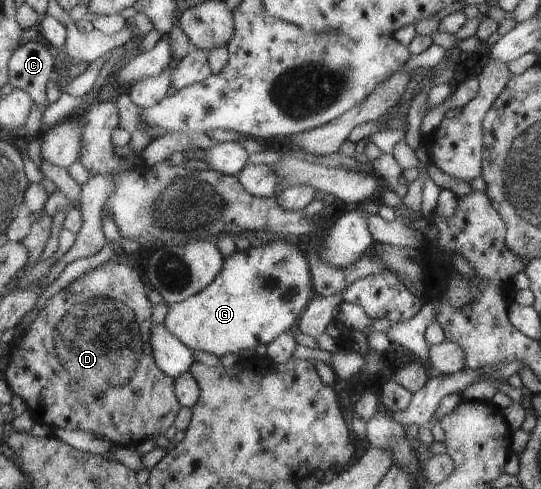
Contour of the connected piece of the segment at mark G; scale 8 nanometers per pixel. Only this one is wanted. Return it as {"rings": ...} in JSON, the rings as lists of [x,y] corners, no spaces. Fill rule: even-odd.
{"rings":[[[275,240],[237,250],[224,258],[224,268],[217,279],[208,288],[185,301],[168,306],[169,312],[165,318],[168,330],[186,343],[193,351],[207,351],[221,357],[227,353],[239,356],[252,351],[262,343],[271,343],[277,336],[289,331],[291,325],[297,323],[303,309],[311,303],[314,289],[312,276],[312,258],[307,258],[301,251],[298,242]]]}

